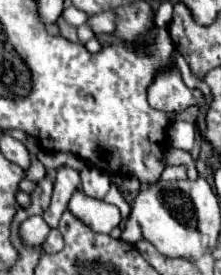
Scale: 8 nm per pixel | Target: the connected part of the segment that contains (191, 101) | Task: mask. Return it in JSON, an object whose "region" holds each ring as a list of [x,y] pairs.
{"region":[[[176,63],[170,67],[170,71],[158,71],[158,75],[154,75],[154,83],[150,83],[146,95],[150,107],[166,113],[180,113],[192,105],[204,103],[204,95],[200,91],[188,89],[182,83]]]}

